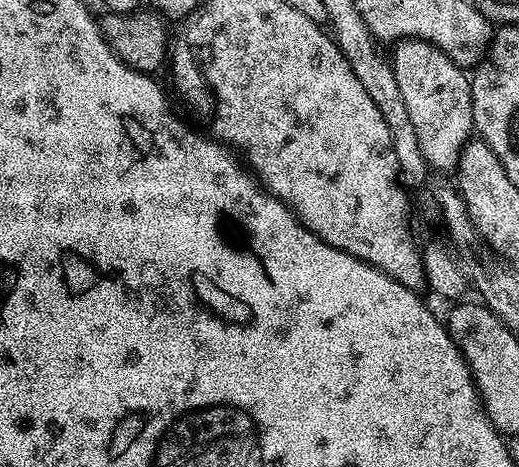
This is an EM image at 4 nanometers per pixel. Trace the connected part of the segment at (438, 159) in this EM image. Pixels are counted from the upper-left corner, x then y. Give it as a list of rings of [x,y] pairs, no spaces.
[[[402,39],[396,42],[392,49],[392,69],[399,85],[399,92],[403,97],[403,104],[407,109],[407,116],[415,129],[419,151],[422,152],[422,157],[430,170],[438,169],[441,173],[452,174],[456,170],[459,155],[470,142],[471,134],[474,132],[471,87],[469,86],[470,74],[460,69],[450,57],[426,41]]]

